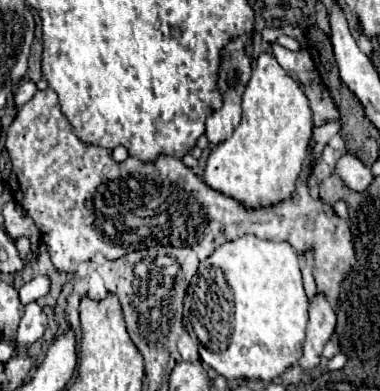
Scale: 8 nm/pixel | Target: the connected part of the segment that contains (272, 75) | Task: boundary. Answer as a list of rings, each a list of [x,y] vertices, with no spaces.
[[[260,54],[252,68],[252,78],[246,84],[242,96],[242,110],[242,122],[234,130],[232,138],[214,146],[214,150],[210,152],[202,180],[212,190],[236,198],[236,202],[240,202],[248,210],[256,210],[256,206],[280,204],[294,194],[296,180],[302,172],[302,164],[308,154],[308,144],[312,136],[312,110],[308,106],[308,98],[302,92],[300,84],[276,62],[272,54]]]

